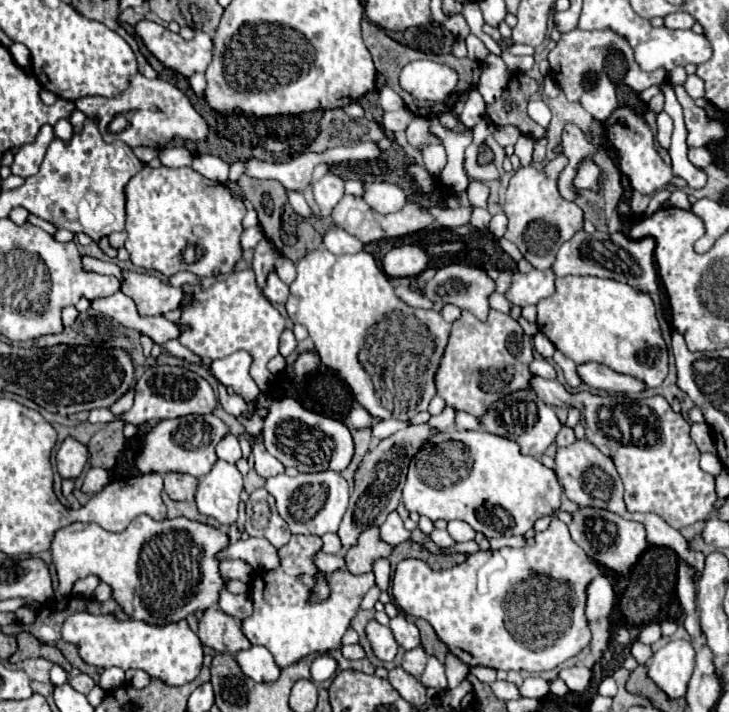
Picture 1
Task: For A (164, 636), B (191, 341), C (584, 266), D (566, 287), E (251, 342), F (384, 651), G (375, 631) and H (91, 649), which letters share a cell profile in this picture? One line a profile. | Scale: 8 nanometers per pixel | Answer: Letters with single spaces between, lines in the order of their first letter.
A H
B E
C
D
F G

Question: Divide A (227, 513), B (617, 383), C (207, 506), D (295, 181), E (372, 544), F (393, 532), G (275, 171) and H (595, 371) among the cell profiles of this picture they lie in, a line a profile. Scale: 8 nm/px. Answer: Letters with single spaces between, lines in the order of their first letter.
A C
B H
D G
E
F

